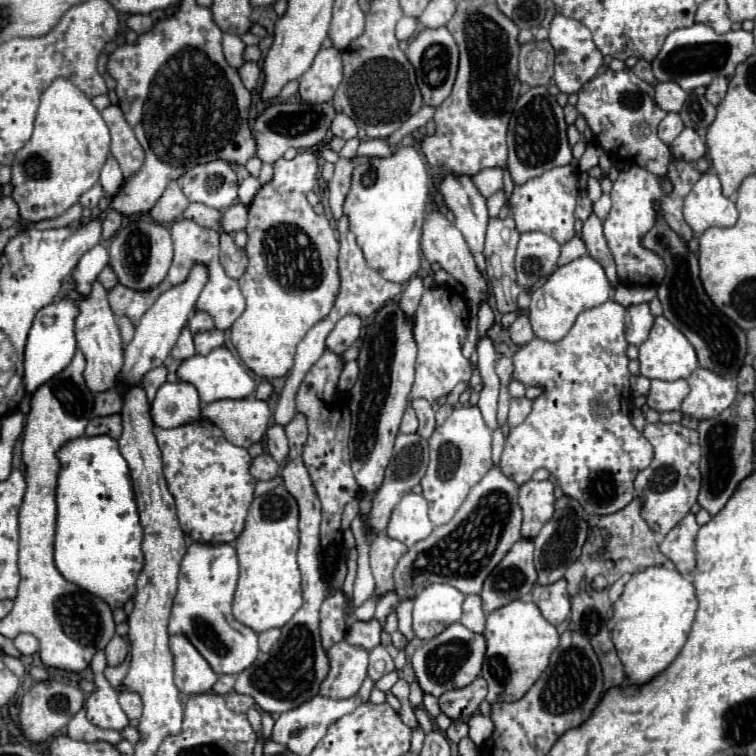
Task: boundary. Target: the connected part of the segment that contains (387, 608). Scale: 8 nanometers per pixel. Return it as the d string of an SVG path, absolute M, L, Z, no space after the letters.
M392 590L392 592L388 592L386 596L382 596L380 598L380 602L378 602L378 606L376 606L376 620L380 622L380 626L384 628L384 622L386 622L386 618L388 618L388 614L394 610L394 606L398 604L398 594Z

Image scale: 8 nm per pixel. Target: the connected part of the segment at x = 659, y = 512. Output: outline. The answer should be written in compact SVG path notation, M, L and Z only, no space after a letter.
M646 424L644 438L654 446L654 458L646 470L642 470L636 480L634 488L638 498L642 500L642 518L648 522L648 526L666 536L696 504L696 496L700 490L700 444L698 444L698 432L690 430L682 424Z

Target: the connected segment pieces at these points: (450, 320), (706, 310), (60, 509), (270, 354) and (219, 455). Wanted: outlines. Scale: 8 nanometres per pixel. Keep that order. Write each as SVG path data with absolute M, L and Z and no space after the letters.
M442 286L428 288L414 314L414 336L418 342L416 380L410 398L426 398L428 402L448 396L458 382L468 382L472 376L468 360L462 356L462 342L466 340L468 306L464 298Z
M658 214L656 224L642 236L640 244L654 254L658 254L666 264L666 278L658 286L658 298L664 308L664 316L688 338L698 354L698 364L708 368L722 378L736 378L746 356L746 334L736 326L728 316L718 314L712 300L704 294L700 276L698 276L698 256L688 250L688 244L664 222Z
M110 436L74 438L58 450L58 460L56 568L68 582L104 598L112 610L122 608L136 592L136 578L144 564L142 526L128 462Z
M342 138L300 152L296 158L278 158L274 178L264 184L248 206L248 268L238 280L246 298L246 310L230 328L230 340L242 362L260 378L272 380L286 376L294 364L294 352L304 334L320 322L340 288L338 278L338 240L326 216L314 212L306 194L320 176L318 158L324 148L340 152Z
M200 418L194 422L188 422L178 428L154 428L162 462L164 462L164 476L168 482L168 490L176 500L176 514L180 520L180 526L186 536L190 536L194 542L206 542L206 544L220 544L220 542L232 542L238 538L238 534L244 528L244 520L248 514L248 508L254 498L254 486L256 480L248 474L248 462L252 460L246 448L230 444L222 434L220 428L212 422Z

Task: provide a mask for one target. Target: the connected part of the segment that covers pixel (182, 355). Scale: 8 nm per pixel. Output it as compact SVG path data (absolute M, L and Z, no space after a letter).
M184 328L184 330L180 332L180 338L178 338L178 342L174 344L174 348L172 348L170 354L172 354L176 360L186 360L186 358L190 358L190 356L196 354L194 342L192 342L192 334L190 334L188 328Z

